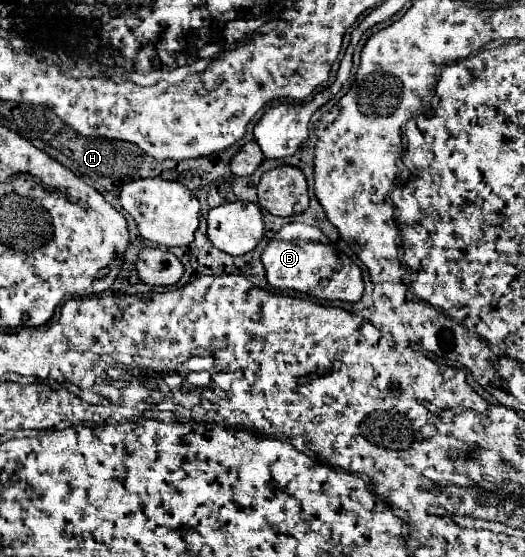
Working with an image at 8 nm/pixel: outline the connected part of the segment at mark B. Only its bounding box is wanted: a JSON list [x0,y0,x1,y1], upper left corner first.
[262,222,364,302]

